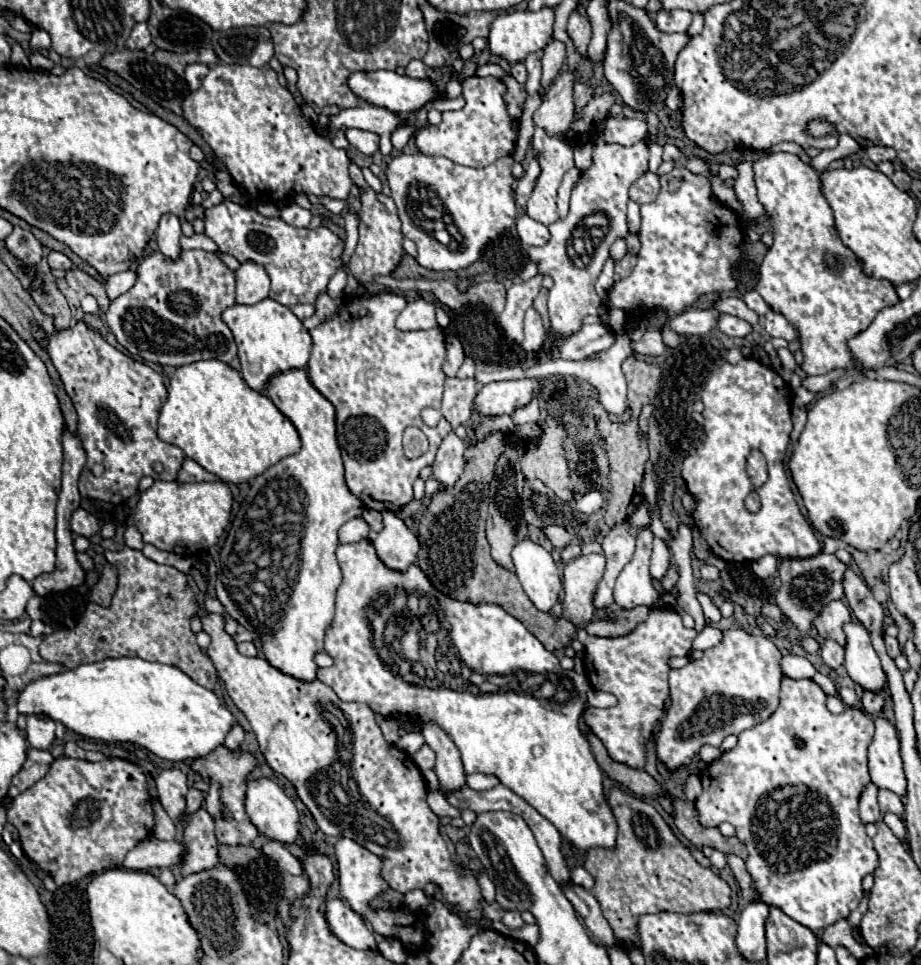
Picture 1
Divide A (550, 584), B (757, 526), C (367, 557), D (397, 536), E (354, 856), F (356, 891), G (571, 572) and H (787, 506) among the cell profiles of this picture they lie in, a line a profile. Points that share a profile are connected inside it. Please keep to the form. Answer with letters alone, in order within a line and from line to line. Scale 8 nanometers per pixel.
A
B H
C
D
E F
G

